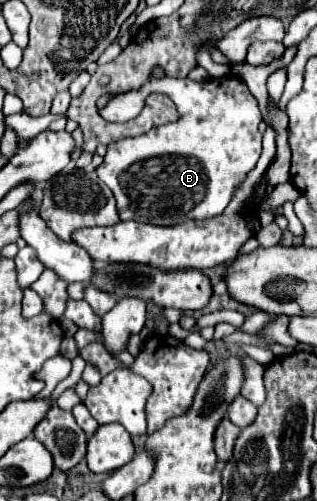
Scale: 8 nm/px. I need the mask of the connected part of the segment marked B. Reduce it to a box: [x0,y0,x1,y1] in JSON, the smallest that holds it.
[97,74,261,226]

